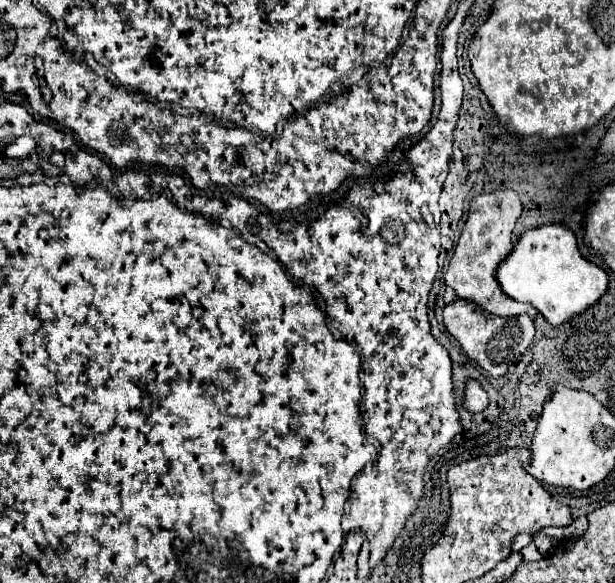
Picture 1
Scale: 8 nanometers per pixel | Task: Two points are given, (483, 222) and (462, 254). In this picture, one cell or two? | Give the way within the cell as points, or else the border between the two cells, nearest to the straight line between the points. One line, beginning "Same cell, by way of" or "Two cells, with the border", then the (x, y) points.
Same cell, by way of (474, 236), (472, 244)

